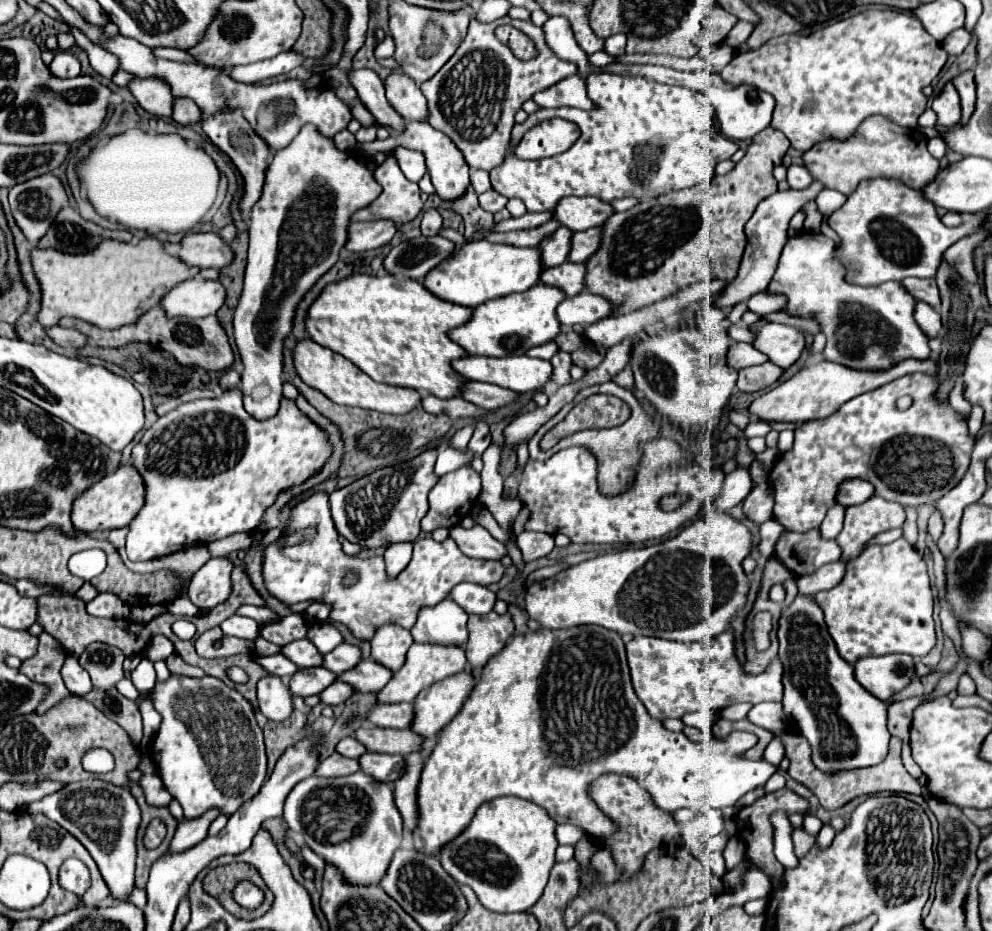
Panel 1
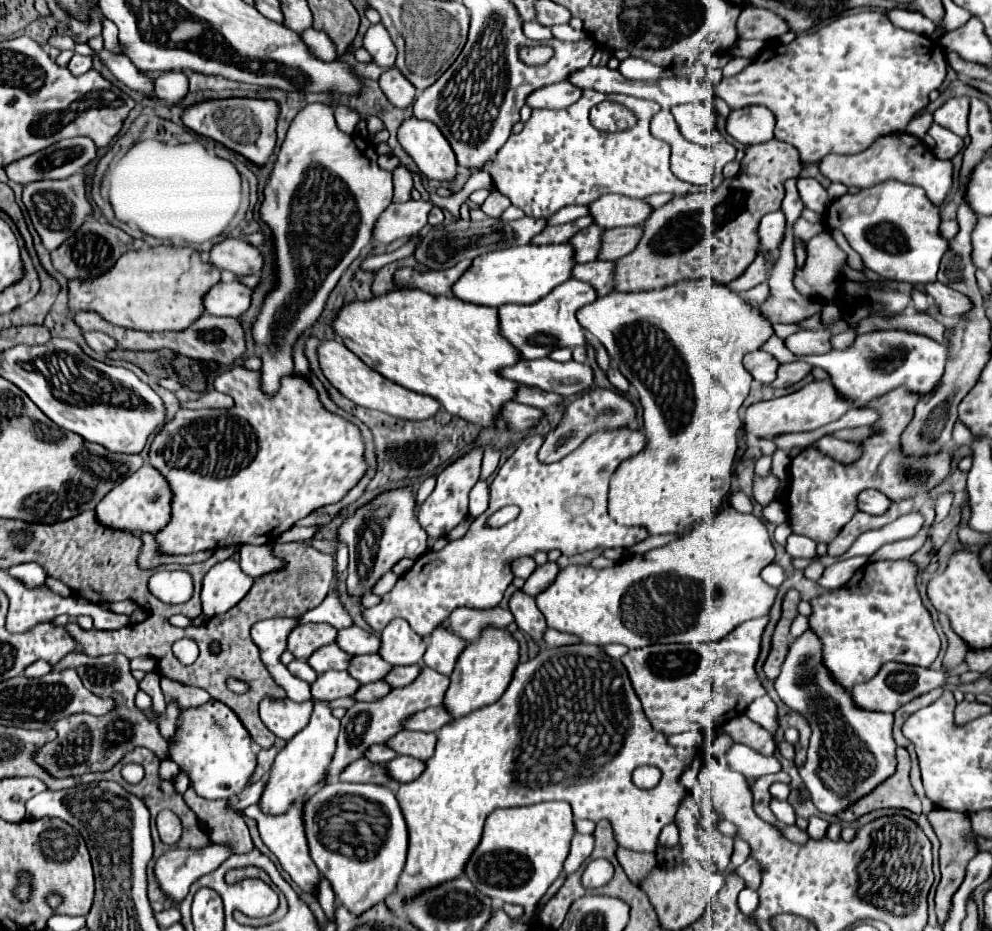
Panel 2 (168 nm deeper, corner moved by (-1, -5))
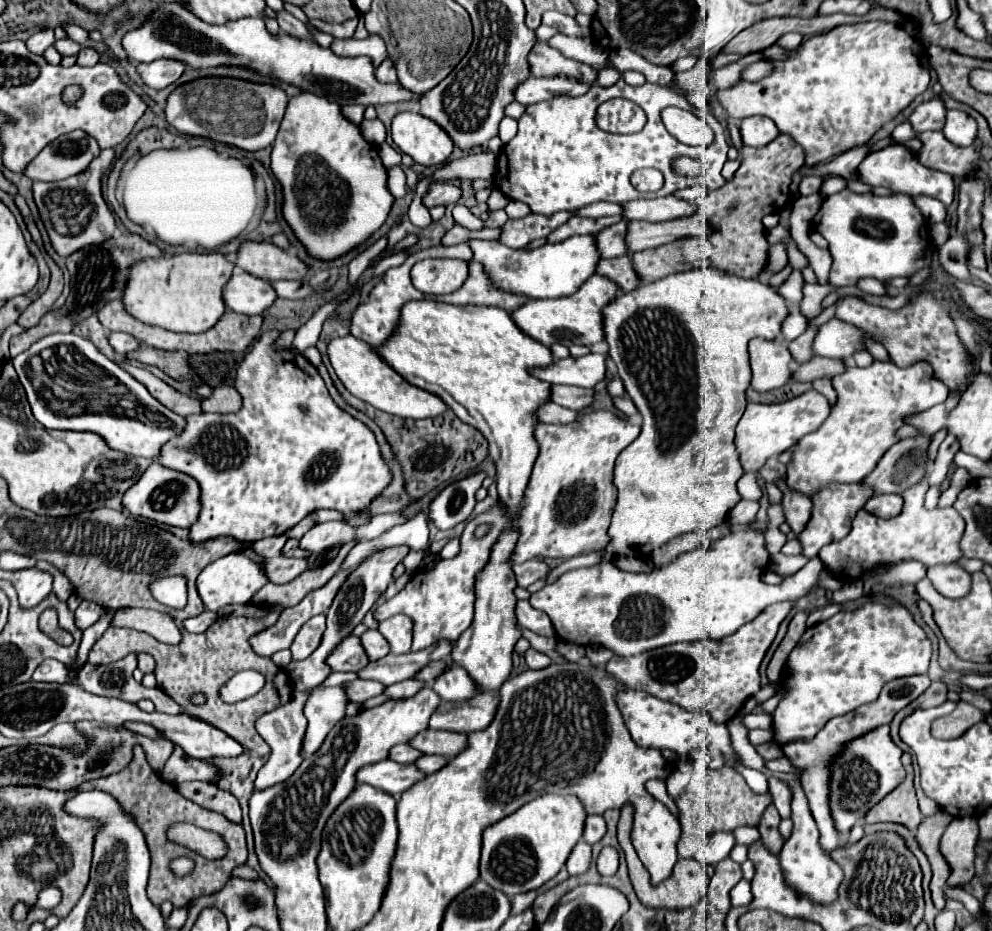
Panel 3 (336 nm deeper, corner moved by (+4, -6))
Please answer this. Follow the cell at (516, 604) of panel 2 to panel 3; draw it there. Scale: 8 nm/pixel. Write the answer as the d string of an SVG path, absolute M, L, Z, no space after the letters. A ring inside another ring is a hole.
M529 649L529 651L527 651L525 661L527 661L527 667L529 667L529 669L545 669L545 667L551 665L551 659L549 659L547 655L537 653L535 649Z

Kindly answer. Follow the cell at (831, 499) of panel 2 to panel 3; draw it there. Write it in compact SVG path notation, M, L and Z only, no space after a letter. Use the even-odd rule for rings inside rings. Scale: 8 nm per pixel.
M831 483L829 487L825 487L823 491L815 493L813 495L813 501L815 501L815 509L813 509L813 517L811 521L807 523L805 531L799 533L799 541L803 545L803 555L807 559L813 559L817 557L819 549L833 543L833 541L839 541L843 539L847 533L849 533L849 527L851 527L851 521L853 521L853 515L857 515L857 511L863 507L863 503L869 499L869 495L873 495L873 491L869 491L867 487L859 483L851 483L851 485L839 485L839 483Z

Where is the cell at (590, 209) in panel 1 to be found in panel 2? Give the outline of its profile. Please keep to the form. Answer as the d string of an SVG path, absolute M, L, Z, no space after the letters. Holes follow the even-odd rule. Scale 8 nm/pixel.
M610 194L602 196L596 202L588 204L590 216L594 218L596 226L602 226L604 230L616 228L616 226L636 226L648 218L652 208L644 204L642 200Z

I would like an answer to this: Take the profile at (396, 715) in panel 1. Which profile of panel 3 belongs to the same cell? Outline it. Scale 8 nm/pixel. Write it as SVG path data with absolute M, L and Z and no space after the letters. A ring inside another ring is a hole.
M479 693L469 701L447 703L443 701L437 711L431 715L431 729L445 729L455 733L473 733L483 731L493 721L497 713L497 695L495 693Z

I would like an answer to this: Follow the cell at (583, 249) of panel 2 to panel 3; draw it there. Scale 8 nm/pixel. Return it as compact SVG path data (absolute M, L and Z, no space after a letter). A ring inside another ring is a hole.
M619 221L617 225L611 225L607 229L603 229L597 235L597 247L601 251L603 259L611 259L611 257L621 257L625 253L629 253L627 243L625 243L625 235L627 235L627 221Z

